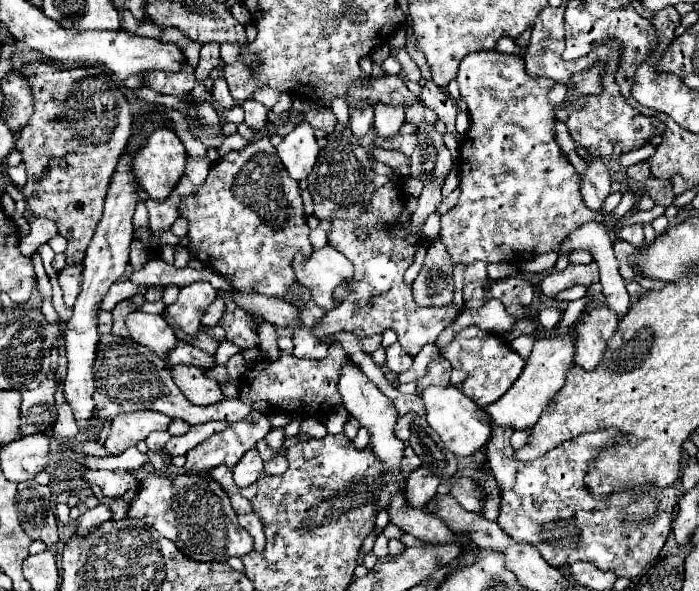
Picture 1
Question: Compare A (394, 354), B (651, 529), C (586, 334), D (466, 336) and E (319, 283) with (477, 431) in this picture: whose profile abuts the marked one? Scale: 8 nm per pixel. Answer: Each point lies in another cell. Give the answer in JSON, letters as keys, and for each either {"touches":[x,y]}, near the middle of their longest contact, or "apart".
{"A":"apart","B":{"touches":[490,437]},"C":"apart","D":{"touches":[471,399]},"E":"apart"}

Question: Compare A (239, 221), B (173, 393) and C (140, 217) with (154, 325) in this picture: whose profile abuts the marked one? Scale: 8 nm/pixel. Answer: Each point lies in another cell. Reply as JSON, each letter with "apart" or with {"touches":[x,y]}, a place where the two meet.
{"A":"apart","B":{"touches":[147,348]},"C":"apart"}

